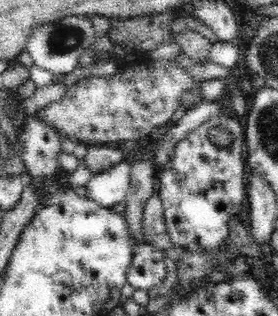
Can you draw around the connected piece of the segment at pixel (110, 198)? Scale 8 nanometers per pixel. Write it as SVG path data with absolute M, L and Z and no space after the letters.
M124 160L110 170L92 174L85 184L86 197L106 208L123 202L131 185L130 172L130 163Z

